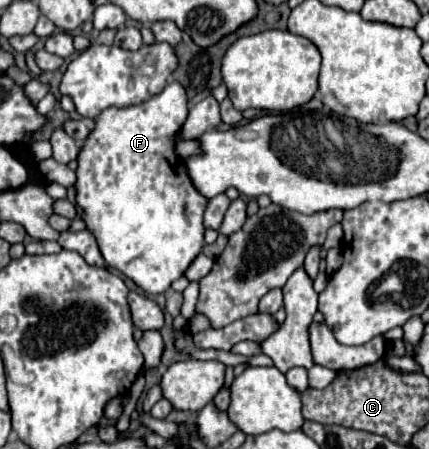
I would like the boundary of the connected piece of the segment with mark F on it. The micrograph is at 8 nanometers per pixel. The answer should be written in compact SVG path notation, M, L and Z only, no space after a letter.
M177 81L167 83L167 87L165 87L159 95L153 95L149 101L145 101L145 103L141 103L141 105L123 107L123 109L111 107L111 109L101 111L101 113L95 117L95 127L91 129L87 141L83 143L83 147L81 147L79 155L77 155L77 171L75 171L75 173L77 173L77 183L75 183L77 197L75 197L75 199L77 199L77 205L81 207L81 211L83 211L83 221L85 221L87 229L91 229L91 233L95 233L95 241L97 241L97 245L99 245L99 249L101 249L101 255L105 257L107 265L109 265L109 267L115 267L115 269L121 271L121 273L125 273L129 279L133 279L133 281L135 281L145 293L149 293L149 295L157 295L157 293L167 291L167 289L171 287L171 283L185 273L185 269L189 267L189 263L191 263L191 261L201 253L201 249L203 249L203 233L205 233L203 213L205 213L205 207L207 207L207 201L209 201L209 199L195 189L195 185L193 185L193 181L191 181L191 177L189 177L189 173L187 173L185 163L183 163L183 161L177 157L177 153L175 153L177 133L181 131L183 121L187 119L187 113L189 113L189 107L187 107L185 89L183 89Z

